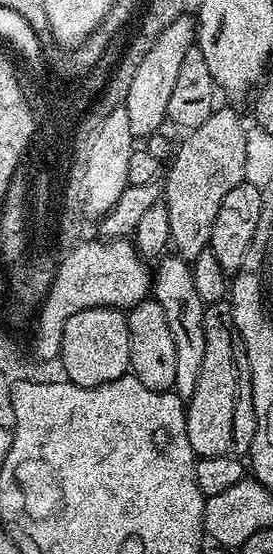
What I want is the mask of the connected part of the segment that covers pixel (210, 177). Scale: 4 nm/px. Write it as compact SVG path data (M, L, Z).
M213 109L210 120L183 135L184 143L175 147L162 182L162 201L170 216L171 249L189 260L209 249L214 219L226 192L245 181L246 123L234 111L220 109Z

